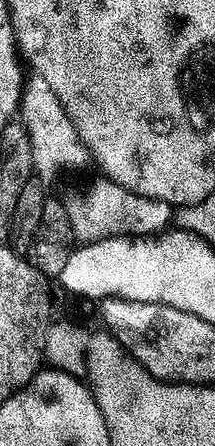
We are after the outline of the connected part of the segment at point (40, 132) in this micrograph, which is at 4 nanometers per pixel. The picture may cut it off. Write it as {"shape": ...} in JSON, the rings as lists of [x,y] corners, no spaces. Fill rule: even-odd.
{"shape":[[[30,76],[23,86],[19,99],[19,119],[29,135],[30,146],[33,149],[33,171],[38,180],[47,183],[57,173],[69,168],[79,167],[87,163],[89,154],[83,141],[77,135],[72,120],[65,114],[60,100],[55,96],[52,87],[40,76]]]}

